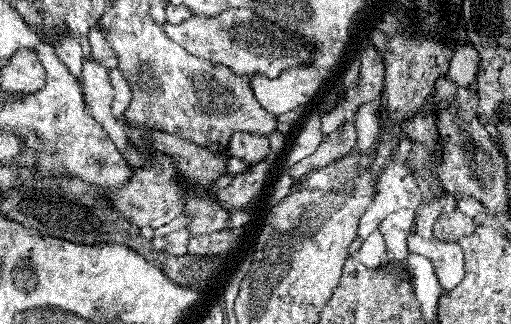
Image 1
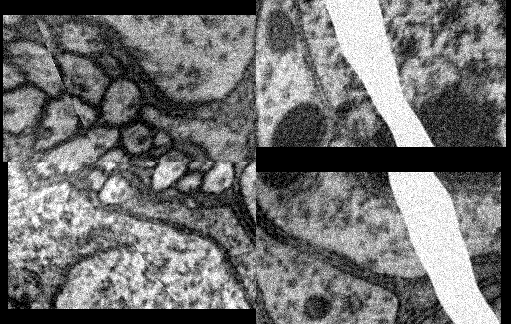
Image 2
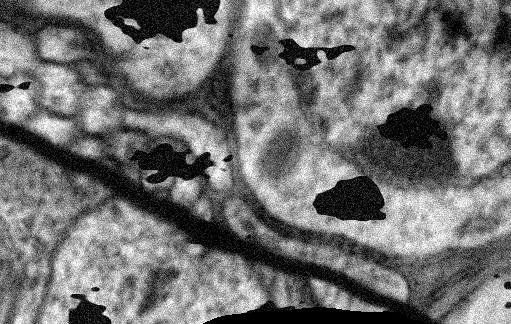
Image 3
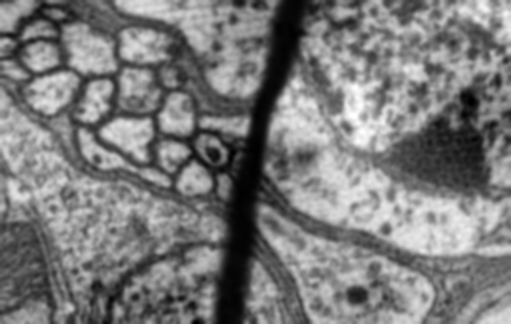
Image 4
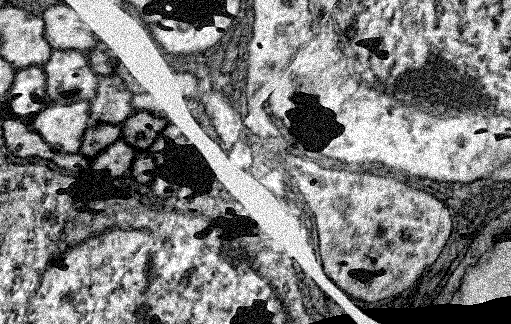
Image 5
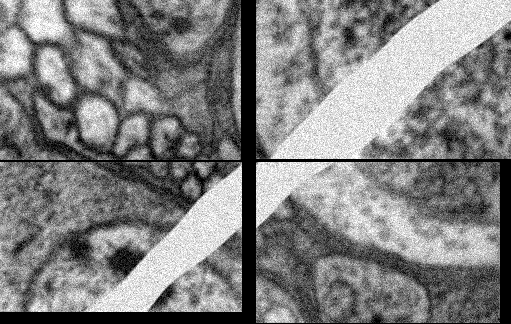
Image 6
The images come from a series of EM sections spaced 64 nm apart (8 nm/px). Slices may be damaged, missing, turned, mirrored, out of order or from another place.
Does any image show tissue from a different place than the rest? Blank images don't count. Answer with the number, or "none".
1

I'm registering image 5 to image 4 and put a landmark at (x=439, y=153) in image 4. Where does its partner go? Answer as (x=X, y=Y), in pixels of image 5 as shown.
(x=444, y=81)

